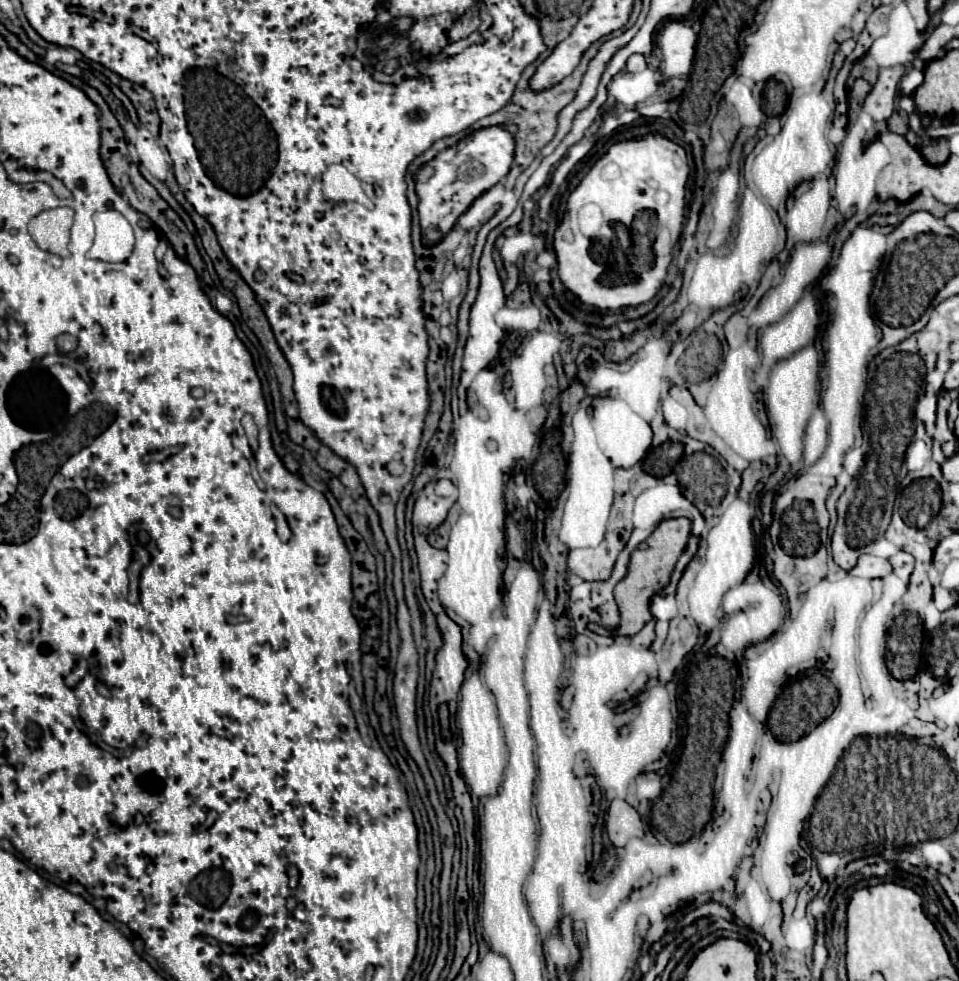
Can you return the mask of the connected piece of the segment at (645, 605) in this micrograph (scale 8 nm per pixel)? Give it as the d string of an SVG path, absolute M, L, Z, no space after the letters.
M668 518L658 524L658 528L632 552L630 566L626 578L614 588L614 596L620 608L620 628L616 630L620 636L632 636L638 634L648 620L652 620L650 614L650 600L654 594L658 594L662 588L668 586L670 576L674 572L674 566L684 552L690 538L690 520L688 518Z

